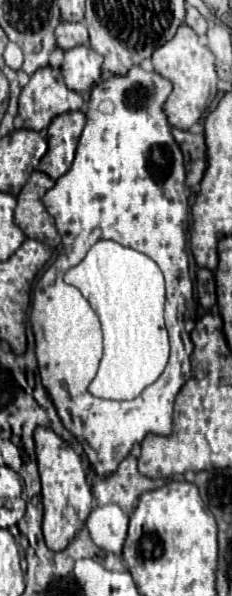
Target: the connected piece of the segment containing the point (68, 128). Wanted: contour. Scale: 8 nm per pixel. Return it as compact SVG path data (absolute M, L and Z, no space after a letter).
M64 112L52 120L48 126L48 152L38 164L38 170L48 174L52 180L58 180L74 160L74 150L78 138L86 124L84 112Z

